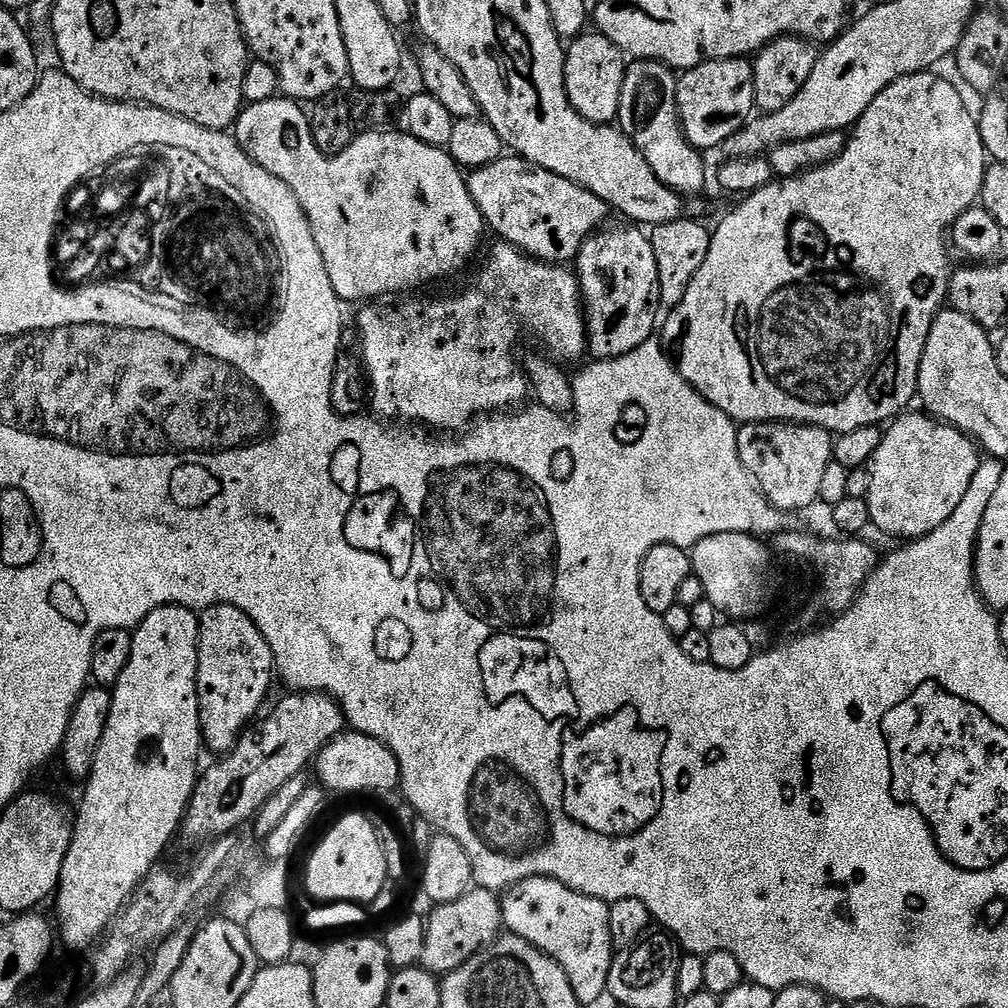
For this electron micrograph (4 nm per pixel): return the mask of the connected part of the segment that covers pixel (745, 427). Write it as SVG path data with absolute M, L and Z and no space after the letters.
M765 422L740 424L736 437L742 466L752 475L764 497L775 508L781 512L800 514L803 508L819 501L826 466L833 463L833 433L824 428L815 428L813 424Z

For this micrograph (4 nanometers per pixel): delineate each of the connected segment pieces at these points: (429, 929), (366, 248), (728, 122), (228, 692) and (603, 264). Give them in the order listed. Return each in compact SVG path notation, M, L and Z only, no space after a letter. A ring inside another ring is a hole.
M479 886L473 887L462 898L454 898L454 902L437 904L431 909L432 913L427 913L424 929L426 930L426 942L422 945L422 958L419 967L425 968L437 978L443 978L449 972L458 970L475 953L480 952L496 941L496 937L501 935L504 928L504 909L502 900L497 893L491 892L489 888Z
M273 98L266 102L248 104L241 111L240 117L234 125L236 141L240 143L243 152L247 152L250 159L258 162L262 170L270 170L274 178L282 178L290 190L294 190L294 198L302 206L306 218L310 222L310 230L314 234L314 242L318 242L318 251L322 253L322 262L326 262L326 274L330 274L330 286L334 286L336 296L342 302L348 300L360 300L359 302L376 302L381 298L392 298L397 294L408 294L413 290L420 290L423 284L432 284L435 280L444 280L455 272L460 272L472 260L472 255L480 248L480 239L486 233L484 216L478 210L474 198L468 189L468 181L460 165L452 161L452 155L442 148L435 148L426 142L418 142L418 138L409 136L403 130L381 130L367 132L359 136L354 143L346 146L337 156L325 156L318 150L318 146L312 137L312 121L309 113L304 112L299 103L287 98Z
M737 58L735 60L711 60L710 62L706 62L702 66L698 66L697 68L687 69L677 79L676 82L676 109L678 110L678 114L680 115L680 125L684 127L684 133L686 134L686 138L690 143L693 144L698 149L707 150L707 148L716 148L719 149L723 144L725 144L728 139L734 135L738 131L739 128L743 128L745 124L748 123L749 120L753 119L754 113L757 111L756 106L756 83L754 82L754 70L752 69L753 61L748 58Z
M210 606L198 616L198 706L200 707L200 735L212 752L224 754L236 747L245 735L244 727L257 719L256 711L264 704L274 680L272 651L262 638L258 626L238 606Z
M624 226L628 228L608 228L597 231L589 236L588 241L580 248L580 253L576 255L574 261L574 271L577 280L580 282L580 299L584 306L584 318L588 326L588 352L597 360L613 360L622 354L630 354L634 350L638 350L638 346L642 346L646 341L653 339L655 330L658 328L658 320L656 324L656 308L661 307L660 303L660 287L658 286L658 258L654 258L654 246L652 245L649 233L641 230L636 226Z

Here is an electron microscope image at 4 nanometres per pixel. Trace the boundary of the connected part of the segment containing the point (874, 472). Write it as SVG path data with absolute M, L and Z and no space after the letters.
M901 414L887 425L882 442L867 464L870 474L870 506L871 527L885 532L888 536L897 536L900 542L915 542L922 536L929 536L942 522L958 510L962 498L966 498L966 490L970 490L970 481L982 462L982 452L976 441L964 432L943 424L927 414L908 416Z

